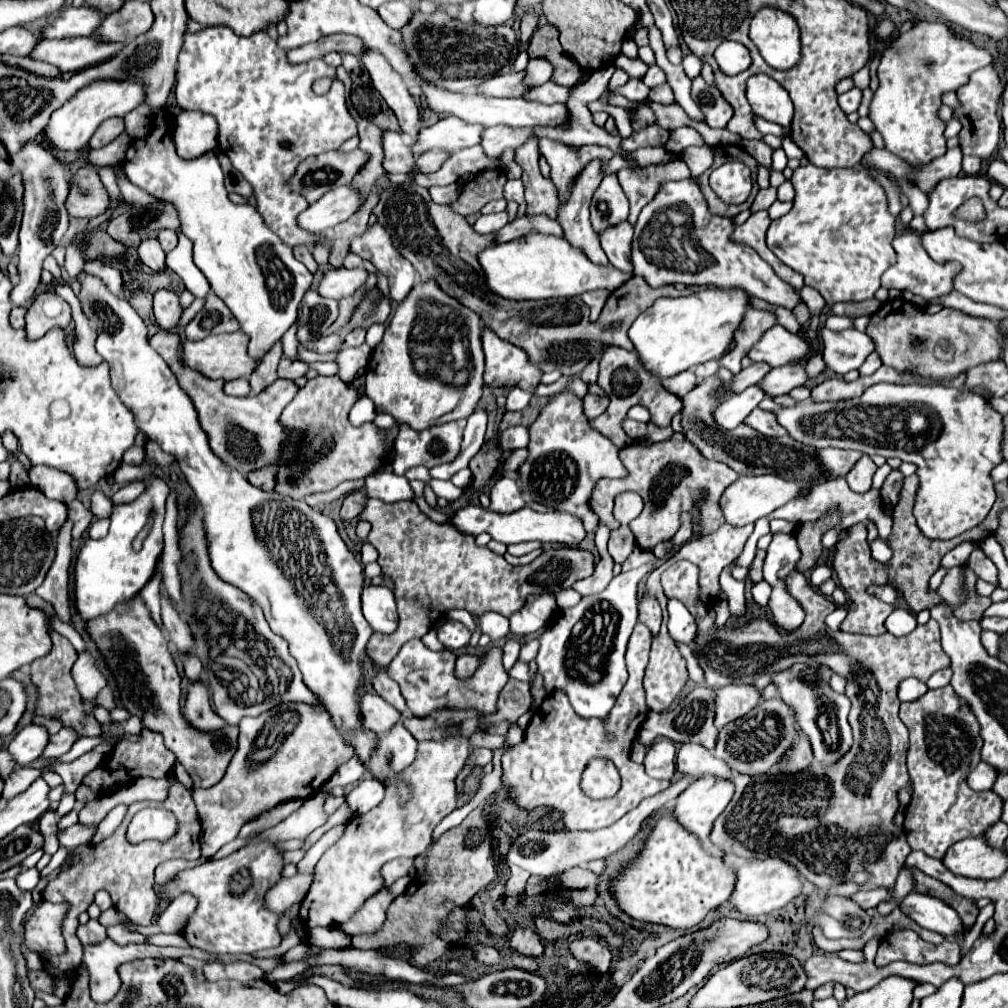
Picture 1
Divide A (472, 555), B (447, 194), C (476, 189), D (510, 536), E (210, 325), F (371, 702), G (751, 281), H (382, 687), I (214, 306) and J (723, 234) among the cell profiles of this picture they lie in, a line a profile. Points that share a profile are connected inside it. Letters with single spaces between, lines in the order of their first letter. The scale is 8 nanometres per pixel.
A
B
C
D
E I
F
G J
H

